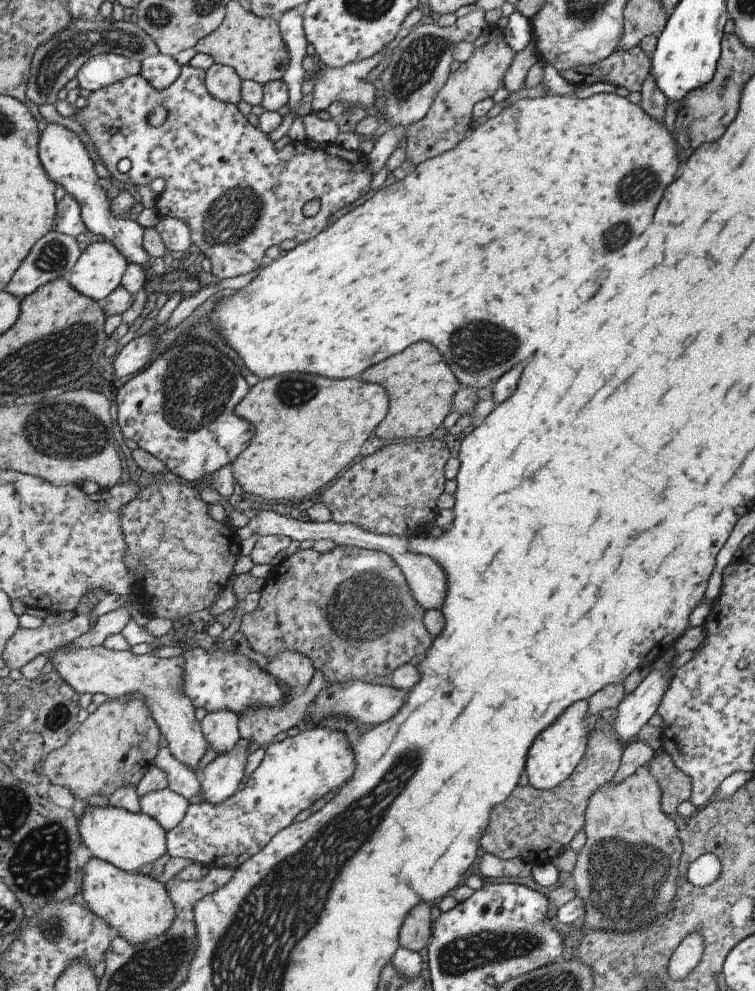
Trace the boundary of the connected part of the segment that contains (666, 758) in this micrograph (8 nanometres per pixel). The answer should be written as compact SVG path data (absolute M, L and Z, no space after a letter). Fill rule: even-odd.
M659 750L656 766L651 773L661 790L662 812L668 816L676 813L678 805L691 797L691 778L674 764L671 756L664 750Z

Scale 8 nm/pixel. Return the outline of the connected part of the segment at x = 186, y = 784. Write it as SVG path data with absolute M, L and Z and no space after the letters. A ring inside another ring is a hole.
M168 747L160 748L155 756L154 765L167 772L169 786L174 792L188 800L196 798L201 792L200 776L182 761L172 756Z

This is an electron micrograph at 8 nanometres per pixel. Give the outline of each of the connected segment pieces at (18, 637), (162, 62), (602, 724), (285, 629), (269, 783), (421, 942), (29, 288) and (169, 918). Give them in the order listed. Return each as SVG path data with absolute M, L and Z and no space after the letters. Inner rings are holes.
M77 614L76 617L62 624L18 629L5 644L2 660L6 662L8 668L20 668L35 656L48 653L58 645L74 640L92 628L94 624L90 623L86 614Z
M160 52L156 56L144 59L139 72L156 90L169 87L180 73L181 66L176 60Z
M618 705L612 709L604 709L601 712L600 718L594 725L595 731L590 733L585 755L574 769L574 772L564 782L548 790L535 789L530 783L526 784L526 786L518 784L510 793L506 802L494 806L494 810L490 814L490 824L488 824L486 832L484 832L484 836L480 838L480 848L484 852L504 860L519 858L524 862L530 862L530 854L534 854L536 862L540 862L540 865L542 863L552 863L552 860L563 852L564 848L576 836L576 833L583 830L585 810L587 809L589 798L597 791L600 785L605 785L606 782L613 780L613 776L620 766L623 744L613 737L615 720L619 713L617 708Z
M342 545L325 553L300 548L271 568L260 591L258 607L242 617L239 628L249 646L267 658L280 650L307 655L329 684L350 680L374 683L375 678L388 678L399 666L430 648L430 633L423 621L427 609L413 597L403 571L388 553Z
M320 725L307 726L296 736L287 737L281 742L265 747L263 760L246 780L242 790L237 790L224 802L218 804L192 803L178 826L166 832L166 851L171 856L181 856L192 863L237 869L243 862L262 850L279 830L293 824L294 817L302 810L310 808L328 792L340 790L344 782L352 778L354 766L356 766L354 750L343 731Z
M420 902L406 914L402 928L400 928L400 944L404 948L418 952L420 949L429 945L431 939L430 904Z
M51 230L34 243L28 256L22 260L20 268L16 270L16 274L12 276L12 280L8 282L4 291L16 298L23 299L47 282L67 277L70 270L74 268L74 263L78 260L80 253L75 237L61 233L59 230Z
M91 857L79 871L81 900L111 926L115 935L126 938L132 944L140 944L164 934L173 923L175 908L170 889L150 873L125 871L96 857Z

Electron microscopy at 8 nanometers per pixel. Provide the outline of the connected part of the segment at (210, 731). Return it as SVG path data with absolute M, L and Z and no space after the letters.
M228 709L207 712L201 721L201 729L206 737L209 749L223 755L233 749L241 738L239 733L239 716Z

